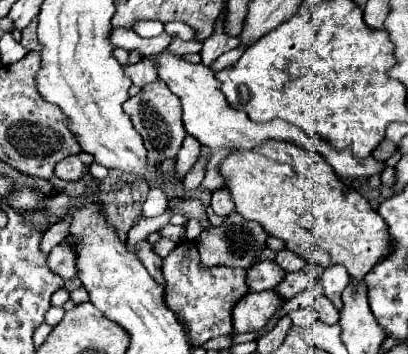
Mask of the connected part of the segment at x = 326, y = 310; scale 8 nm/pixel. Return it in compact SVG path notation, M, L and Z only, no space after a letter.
M320 292L316 294L316 300L312 304L312 310L318 314L318 318L326 324L338 324L338 312L334 308L334 304Z

